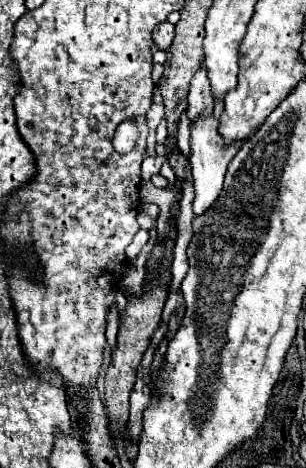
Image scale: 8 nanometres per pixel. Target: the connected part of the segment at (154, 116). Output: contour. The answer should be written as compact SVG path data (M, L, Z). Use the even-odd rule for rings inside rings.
M152 104L151 108L147 112L147 120L149 126L148 135L148 155L156 155L156 125L158 125L165 115L164 105Z

